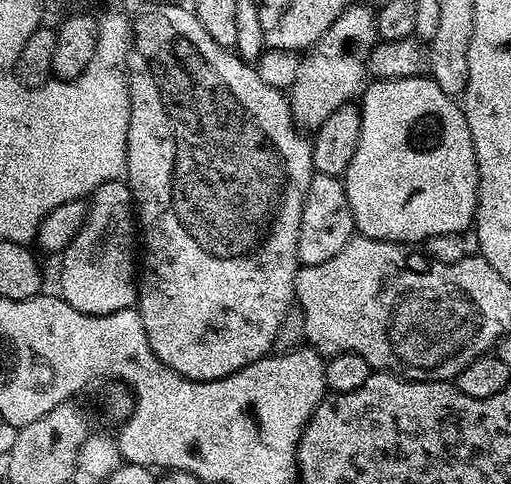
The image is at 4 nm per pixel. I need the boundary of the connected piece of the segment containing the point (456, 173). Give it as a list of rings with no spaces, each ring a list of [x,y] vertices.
[[[425,74],[414,78],[372,80],[363,89],[360,113],[362,114],[362,134],[358,138],[358,150],[354,150],[354,158],[350,158],[350,166],[342,177],[346,198],[350,202],[350,210],[356,223],[355,231],[366,238],[416,246],[430,239],[434,234],[463,233],[464,228],[471,229],[476,218],[476,197],[480,194],[480,175],[476,169],[474,142],[470,134],[470,126],[464,117],[463,107],[453,97],[448,96],[446,90],[442,90],[442,86],[438,86],[438,82],[432,80],[431,75]]]

